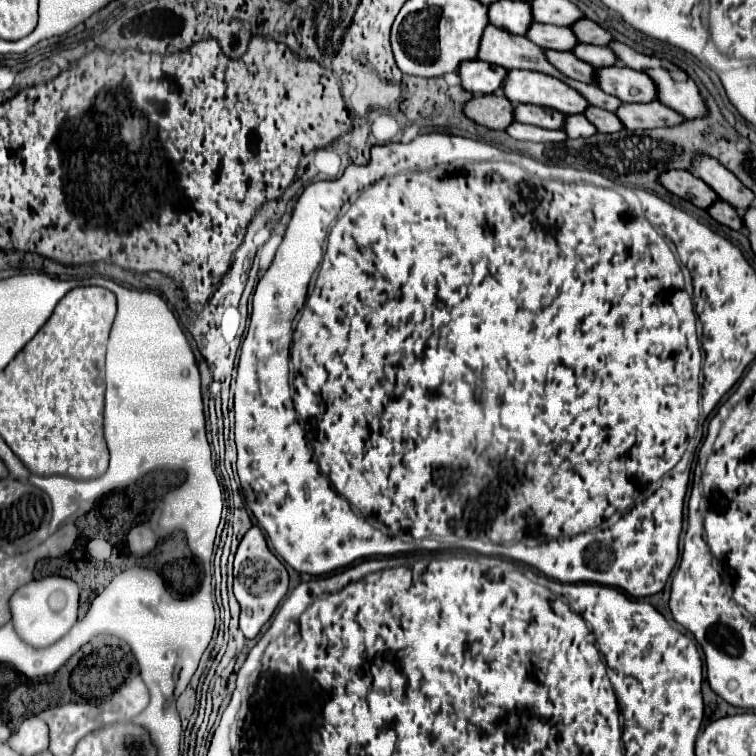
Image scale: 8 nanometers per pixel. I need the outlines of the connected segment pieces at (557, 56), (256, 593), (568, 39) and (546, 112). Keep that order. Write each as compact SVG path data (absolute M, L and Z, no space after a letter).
M543 50L547 60L565 76L579 80L579 82L593 82L593 66L579 60L577 56L573 56L571 52L551 52L551 50Z
M253 526L241 540L237 552L235 552L235 582L233 592L237 602L241 604L241 618L239 628L245 634L245 638L255 638L263 624L273 616L277 604L283 600L289 588L289 576L285 566L279 562L279 558L269 550L263 532Z
M539 22L531 24L531 28L527 30L527 38L537 46L551 50L571 50L577 44L577 38L571 28L555 28L553 24Z
M517 104L515 106L515 120L523 124L533 124L539 128L561 130L565 122L565 114L545 108L545 106L531 106L531 104Z

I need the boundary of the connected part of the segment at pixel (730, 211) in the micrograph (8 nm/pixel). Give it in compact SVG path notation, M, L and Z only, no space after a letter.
M717 200L713 206L707 208L707 212L709 212L719 224L725 224L725 226L729 226L729 228L733 228L733 230L739 230L739 228L743 226L743 220L741 220L741 216L735 212L735 208L729 206L729 204L723 202L723 200Z

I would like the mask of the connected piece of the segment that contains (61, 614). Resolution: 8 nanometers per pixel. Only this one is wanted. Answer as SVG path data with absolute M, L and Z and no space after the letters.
M45 576L41 580L31 580L11 596L9 608L17 636L29 646L45 648L61 640L77 622L79 586L71 578L63 578L63 576Z

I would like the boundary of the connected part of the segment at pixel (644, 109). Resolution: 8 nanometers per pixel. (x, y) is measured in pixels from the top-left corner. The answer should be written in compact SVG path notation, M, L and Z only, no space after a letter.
M653 100L651 104L621 104L615 116L623 122L627 130L673 126L685 120L681 114L663 106L659 100Z

